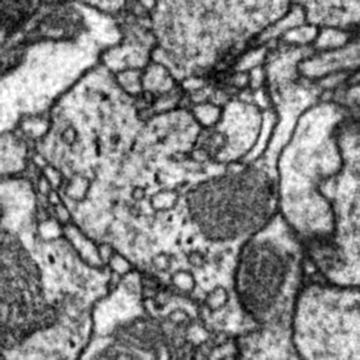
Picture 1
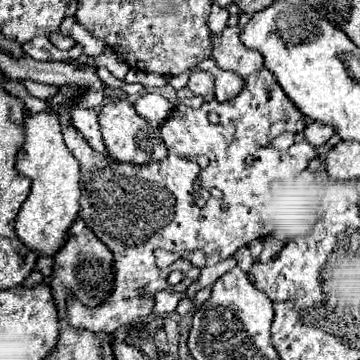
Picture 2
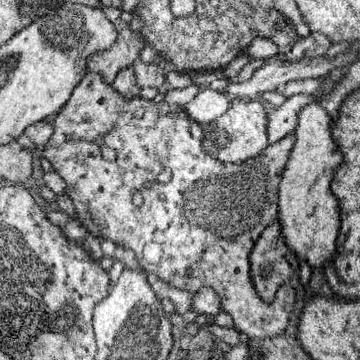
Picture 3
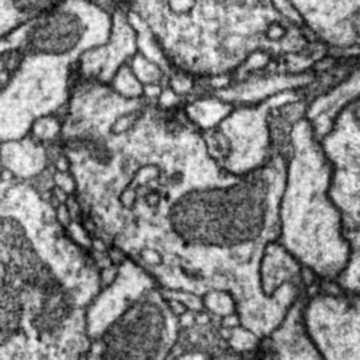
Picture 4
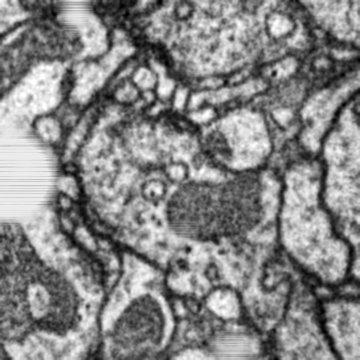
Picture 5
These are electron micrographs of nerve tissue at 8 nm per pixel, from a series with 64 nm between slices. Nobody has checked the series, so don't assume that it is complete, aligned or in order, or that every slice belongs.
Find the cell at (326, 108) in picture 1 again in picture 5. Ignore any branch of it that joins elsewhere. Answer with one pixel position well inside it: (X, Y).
(307, 234)

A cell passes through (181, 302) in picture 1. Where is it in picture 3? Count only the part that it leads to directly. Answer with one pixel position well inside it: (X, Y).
(205, 302)

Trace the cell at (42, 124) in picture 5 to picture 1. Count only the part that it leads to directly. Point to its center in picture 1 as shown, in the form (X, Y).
(36, 128)

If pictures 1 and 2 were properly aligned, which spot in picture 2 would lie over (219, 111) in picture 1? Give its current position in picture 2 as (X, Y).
(143, 107)

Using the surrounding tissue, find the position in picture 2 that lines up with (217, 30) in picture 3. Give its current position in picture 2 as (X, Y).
(136, 33)

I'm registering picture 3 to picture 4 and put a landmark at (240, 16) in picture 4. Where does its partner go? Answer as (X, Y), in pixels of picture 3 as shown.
(243, 12)

